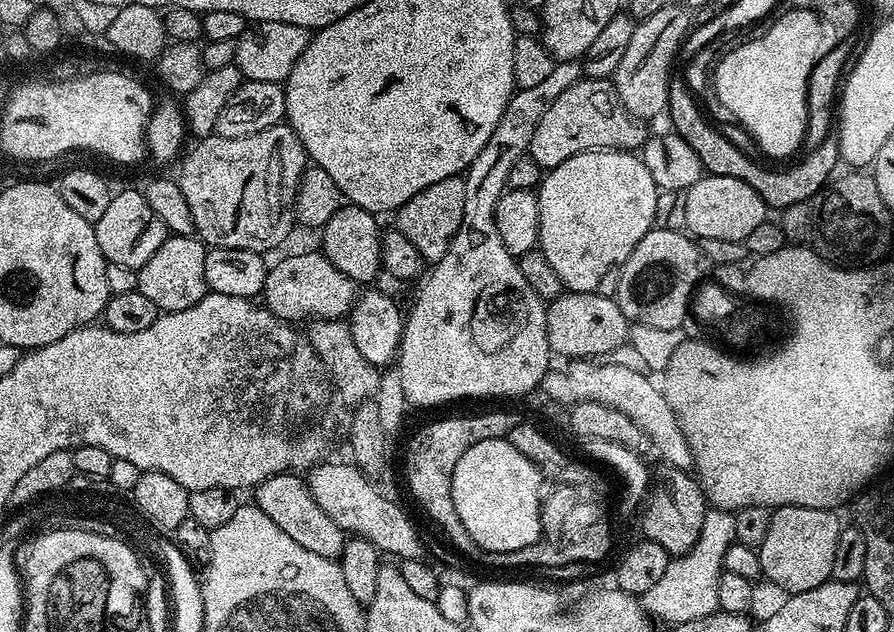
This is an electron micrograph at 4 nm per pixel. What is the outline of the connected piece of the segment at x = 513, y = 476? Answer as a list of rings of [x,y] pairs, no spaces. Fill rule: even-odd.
[[[507,439],[484,441],[471,446],[459,458],[452,476],[454,510],[480,548],[486,546],[516,546],[535,538],[536,492],[527,475],[526,462]]]

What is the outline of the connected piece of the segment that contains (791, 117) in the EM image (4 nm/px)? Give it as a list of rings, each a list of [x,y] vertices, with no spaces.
[[[794,9],[785,11],[783,15],[773,19],[770,30],[726,54],[726,58],[722,58],[714,68],[716,96],[721,106],[753,137],[757,149],[768,156],[788,156],[803,145],[804,128],[808,124],[808,76],[822,51],[820,19],[815,13]]]

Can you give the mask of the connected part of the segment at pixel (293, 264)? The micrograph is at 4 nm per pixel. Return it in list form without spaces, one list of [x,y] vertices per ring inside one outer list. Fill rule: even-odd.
[[[313,250],[313,252],[302,252],[282,259],[269,267],[266,282],[263,283],[261,292],[263,305],[276,317],[289,322],[300,322],[296,320],[336,320],[347,317],[356,302],[358,295],[357,285],[352,280],[346,278],[336,266],[334,266],[323,253]]]

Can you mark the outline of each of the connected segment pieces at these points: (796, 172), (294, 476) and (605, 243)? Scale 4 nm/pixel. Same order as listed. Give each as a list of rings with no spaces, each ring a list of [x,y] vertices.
[[[679,78],[673,79],[668,85],[666,116],[672,119],[671,131],[677,132],[690,145],[690,150],[698,154],[698,162],[702,162],[707,175],[738,178],[738,182],[746,182],[746,186],[753,188],[772,210],[783,210],[811,201],[837,171],[836,164],[841,163],[840,147],[835,135],[830,134],[821,142],[818,150],[801,155],[801,160],[789,168],[763,168],[762,165],[755,164],[753,157],[742,153],[729,139],[722,136],[715,123],[712,125],[698,109],[692,108],[692,96]]]
[[[295,471],[280,472],[257,484],[254,495],[254,503],[262,510],[262,514],[266,514],[266,518],[270,518],[270,522],[274,522],[274,526],[278,526],[289,538],[294,538],[298,546],[322,558],[339,561],[346,533],[342,526],[338,526],[338,522],[334,522],[334,518],[330,518],[330,514],[326,514],[326,510],[322,510],[322,506],[318,506],[303,475]]]
[[[628,150],[583,152],[566,158],[541,179],[538,198],[538,250],[570,292],[612,296],[634,246],[654,227],[654,202],[658,189],[643,159]]]

